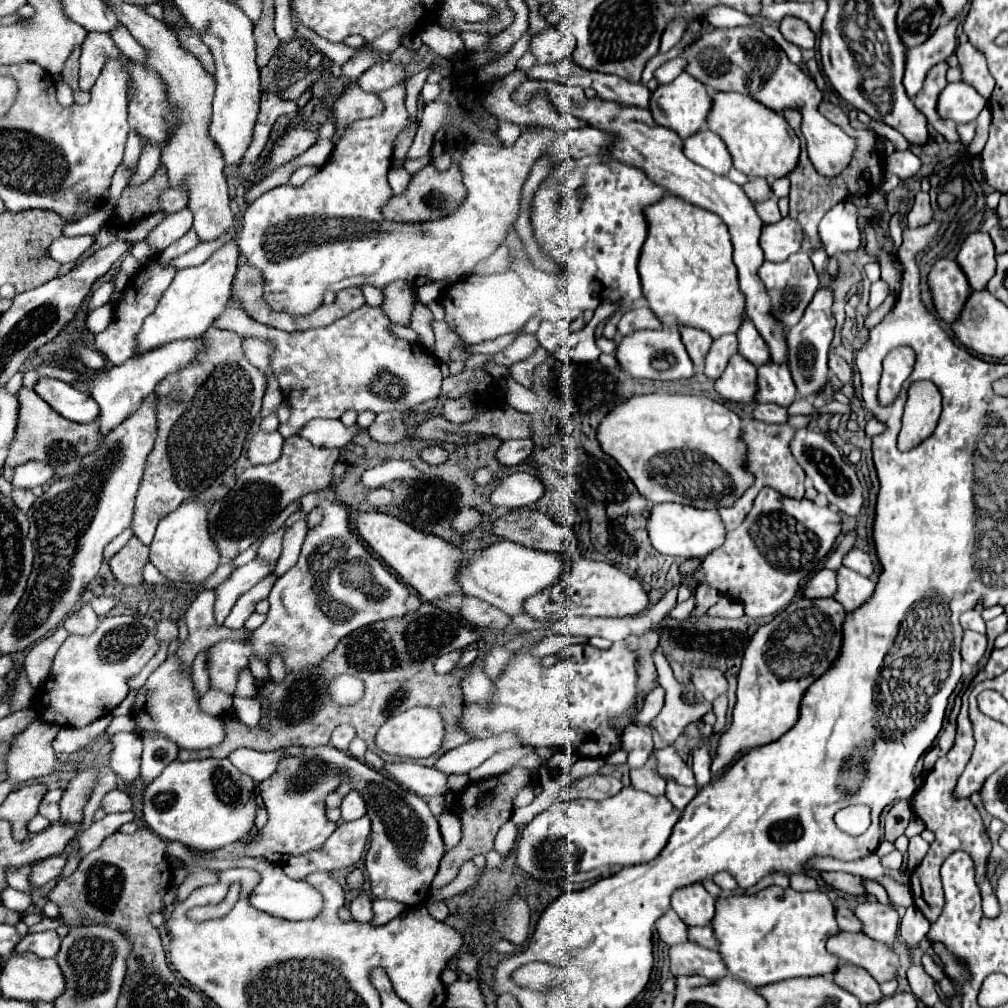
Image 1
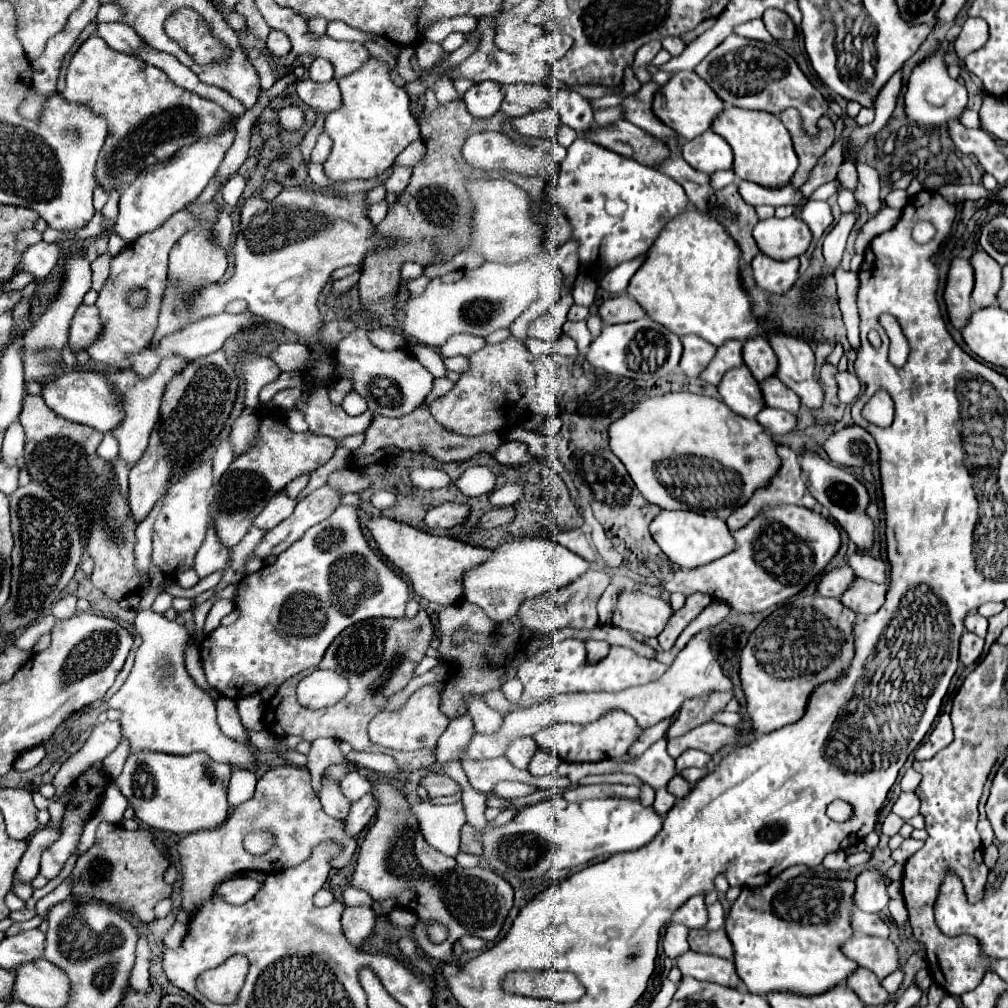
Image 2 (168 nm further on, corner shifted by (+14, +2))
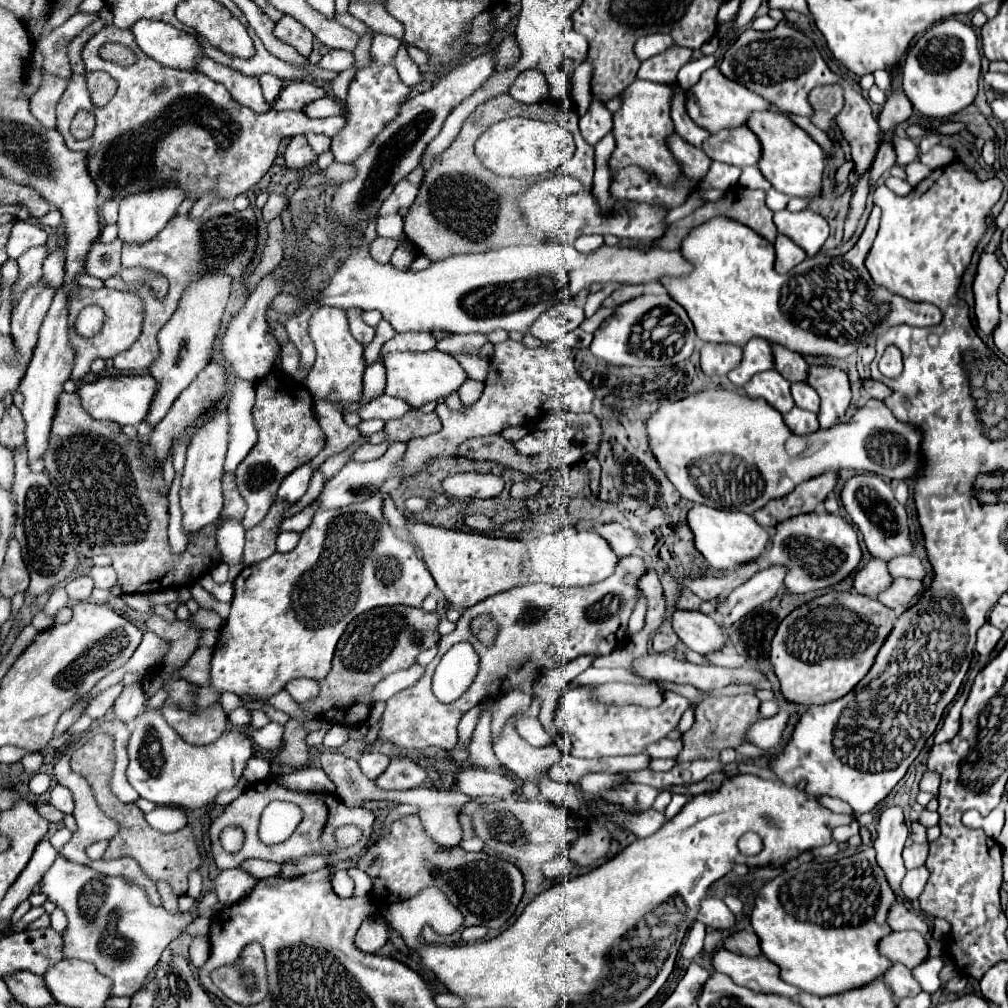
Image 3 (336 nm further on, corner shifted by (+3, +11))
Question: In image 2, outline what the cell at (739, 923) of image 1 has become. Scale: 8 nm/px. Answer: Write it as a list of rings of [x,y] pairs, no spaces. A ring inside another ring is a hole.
[[[800,875],[796,879],[790,879],[790,881],[782,881],[782,879],[774,879],[770,881],[768,885],[761,887],[743,887],[742,895],[736,899],[736,903],[732,905],[730,913],[728,913],[728,919],[726,919],[726,933],[734,945],[734,963],[736,963],[736,969],[738,969],[738,975],[740,979],[744,981],[746,989],[750,993],[756,993],[756,995],[766,995],[766,993],[792,993],[792,995],[804,995],[804,997],[812,997],[812,995],[820,995],[820,993],[826,993],[830,991],[832,987],[836,987],[838,983],[846,981],[858,967],[856,967],[856,961],[848,959],[840,947],[852,939],[854,931],[852,931],[852,907],[854,907],[854,901],[852,901],[852,893],[854,893],[854,887],[856,883],[852,879],[824,879],[824,877],[808,877],[808,875]]]

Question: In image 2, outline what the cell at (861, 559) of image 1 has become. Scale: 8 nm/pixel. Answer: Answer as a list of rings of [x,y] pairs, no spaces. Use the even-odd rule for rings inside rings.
[[[858,553],[850,557],[850,567],[854,569],[856,577],[868,579],[868,581],[876,581],[876,583],[888,583],[888,563],[874,559],[870,555]]]

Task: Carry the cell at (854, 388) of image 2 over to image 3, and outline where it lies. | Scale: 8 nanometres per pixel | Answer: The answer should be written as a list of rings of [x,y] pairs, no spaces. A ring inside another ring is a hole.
[[[873,378],[863,380],[863,388],[871,398],[877,398],[877,400],[883,400],[883,398],[887,398],[891,394],[891,390],[887,386],[883,386],[879,380],[873,380]]]

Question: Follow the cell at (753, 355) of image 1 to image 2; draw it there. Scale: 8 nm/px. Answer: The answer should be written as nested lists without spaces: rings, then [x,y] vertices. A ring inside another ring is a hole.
[[[750,339],[744,343],[744,363],[756,377],[756,381],[764,381],[772,375],[776,375],[776,353],[772,351],[768,339]]]

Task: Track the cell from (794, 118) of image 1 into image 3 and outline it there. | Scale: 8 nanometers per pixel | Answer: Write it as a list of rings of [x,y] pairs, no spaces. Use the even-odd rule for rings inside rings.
[[[837,84],[813,88],[809,92],[809,104],[813,108],[813,116],[809,118],[811,124],[823,132],[829,132],[833,118],[843,108],[843,90]]]

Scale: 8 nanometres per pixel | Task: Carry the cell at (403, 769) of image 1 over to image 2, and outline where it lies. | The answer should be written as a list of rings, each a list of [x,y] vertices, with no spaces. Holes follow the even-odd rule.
[[[428,775],[420,781],[420,785],[424,785],[428,789],[428,795],[430,797],[440,797],[440,795],[456,795],[460,793],[460,785],[446,777],[446,775]]]

